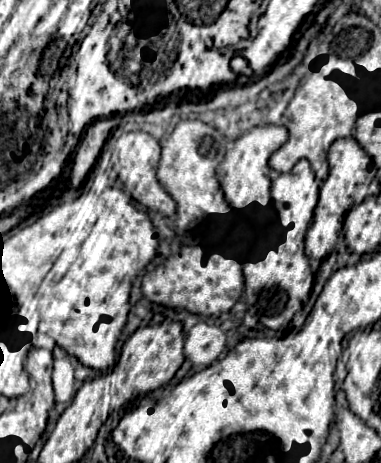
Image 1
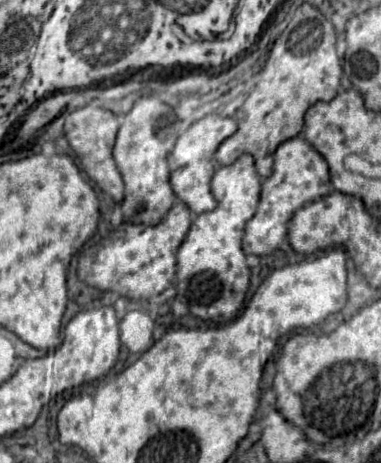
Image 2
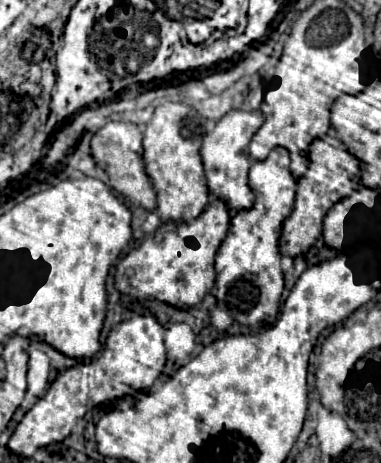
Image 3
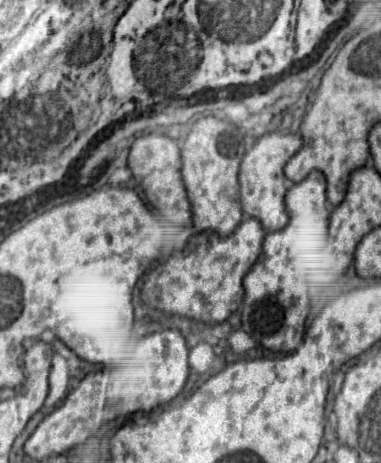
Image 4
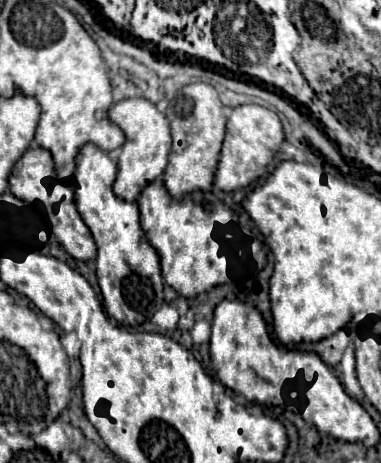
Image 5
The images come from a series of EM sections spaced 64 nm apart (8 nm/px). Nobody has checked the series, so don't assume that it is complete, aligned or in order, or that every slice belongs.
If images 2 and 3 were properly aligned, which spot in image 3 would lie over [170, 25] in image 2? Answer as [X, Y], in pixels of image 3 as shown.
[180, 34]

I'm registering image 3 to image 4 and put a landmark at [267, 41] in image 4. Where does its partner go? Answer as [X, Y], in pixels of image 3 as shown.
[222, 21]

